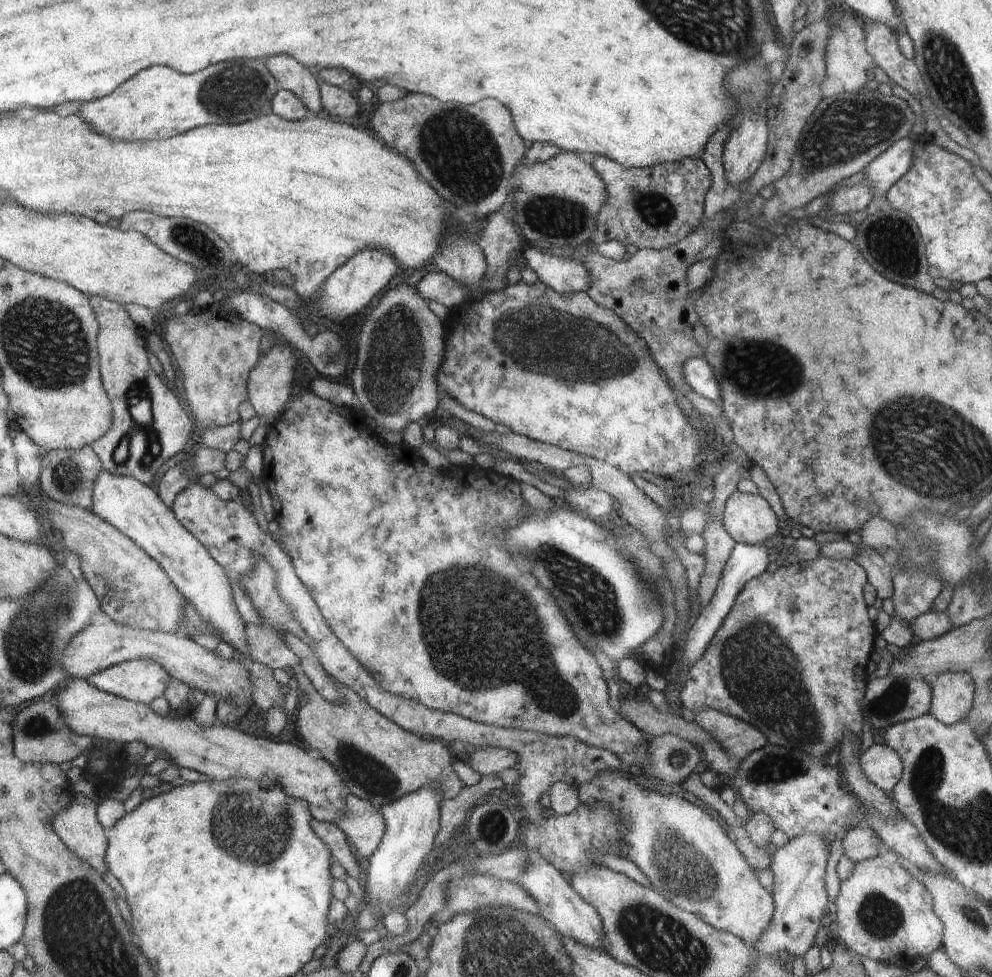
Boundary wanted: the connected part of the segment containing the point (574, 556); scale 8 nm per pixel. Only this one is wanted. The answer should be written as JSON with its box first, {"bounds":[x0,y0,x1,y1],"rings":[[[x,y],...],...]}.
{"bounds":[504,504,666,678],"rings":[[[555,504],[553,511],[548,514],[534,508],[529,508],[529,511],[530,514],[524,518],[524,522],[512,526],[504,534],[506,550],[510,550],[510,554],[522,554],[524,550],[524,554],[532,556],[532,570],[536,580],[558,600],[558,606],[566,614],[568,622],[572,622],[574,616],[576,638],[597,657],[606,678],[614,672],[613,666],[624,662],[625,658],[632,658],[641,663],[640,648],[644,646],[644,642],[656,636],[666,616],[666,612],[662,610],[666,600],[662,598],[656,578],[654,576],[644,578],[646,576],[644,570],[640,570],[640,566],[636,566],[636,562],[626,558],[624,550],[620,550],[616,536],[608,532],[609,530],[597,526],[592,518],[588,519],[562,504],[557,506]]]}

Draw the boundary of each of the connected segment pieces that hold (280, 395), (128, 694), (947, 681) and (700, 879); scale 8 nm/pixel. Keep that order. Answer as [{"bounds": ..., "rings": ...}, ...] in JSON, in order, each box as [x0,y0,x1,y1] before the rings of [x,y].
[{"bounds":[247,340,296,427],"rings":[[[278,340],[278,346],[272,346],[268,352],[264,352],[259,357],[257,366],[254,366],[254,370],[248,376],[247,399],[252,403],[256,416],[262,418],[262,422],[265,419],[265,427],[268,427],[285,411],[293,385],[296,383],[294,376],[296,356],[286,345],[283,340]]]},{"bounds":[86,660,170,705],"rings":[[[130,660],[121,664],[109,667],[107,670],[99,671],[86,678],[88,684],[92,684],[96,690],[112,694],[116,698],[150,705],[159,696],[164,695],[164,690],[170,682],[170,676],[156,664],[148,660]]]},{"bounds":[928,672,975,726],"rings":[[[946,672],[931,680],[932,702],[928,714],[951,726],[966,720],[972,710],[975,685],[971,674]]]},{"bounds":[577,770,776,943],"rings":[[[602,770],[590,782],[577,788],[579,802],[598,802],[610,806],[616,814],[620,834],[620,850],[624,859],[633,862],[651,880],[653,890],[668,898],[674,906],[697,915],[716,930],[738,936],[746,943],[754,943],[768,928],[776,910],[773,894],[760,884],[754,871],[746,863],[744,856],[734,846],[732,833],[725,833],[714,818],[702,810],[688,795],[662,794],[658,790],[638,784],[634,778],[626,776],[624,770]]]}]

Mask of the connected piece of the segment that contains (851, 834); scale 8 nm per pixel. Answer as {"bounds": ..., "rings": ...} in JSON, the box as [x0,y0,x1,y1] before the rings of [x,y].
{"bounds":[843,825,880,864],"rings":[[[867,825],[854,827],[843,836],[844,854],[850,860],[854,860],[855,864],[862,860],[869,860],[871,857],[878,857],[880,854],[878,839],[880,836]]]}

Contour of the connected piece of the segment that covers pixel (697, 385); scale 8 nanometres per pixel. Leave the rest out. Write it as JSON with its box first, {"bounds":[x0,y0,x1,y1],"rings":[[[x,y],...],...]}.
{"bounds":[682,358,722,405],"rings":[[[690,358],[682,366],[684,382],[698,395],[712,401],[716,405],[722,404],[722,392],[716,382],[716,374],[712,366],[703,358]]]}

